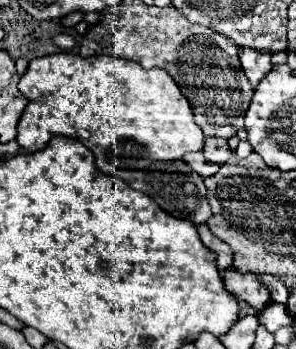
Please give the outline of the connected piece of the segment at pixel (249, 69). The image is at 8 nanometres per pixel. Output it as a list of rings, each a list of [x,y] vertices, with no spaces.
[[[242,47],[240,49],[240,63],[242,63],[242,69],[246,73],[246,77],[250,79],[252,87],[256,87],[256,83],[260,79],[264,79],[264,75],[272,69],[272,63],[270,63],[270,55],[268,53],[260,53],[256,49],[250,49],[250,47]]]

